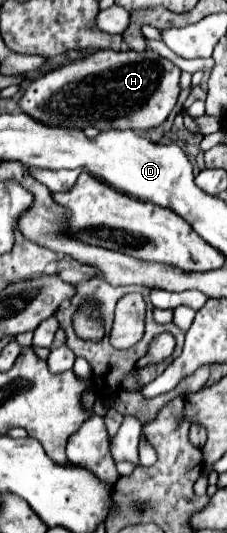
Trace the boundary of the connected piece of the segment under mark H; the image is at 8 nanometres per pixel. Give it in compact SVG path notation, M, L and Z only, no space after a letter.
M96 51L32 81L20 97L18 107L26 115L36 117L36 121L54 127L86 129L86 125L94 125L100 131L148 131L168 119L178 95L180 69L172 61L152 51Z

